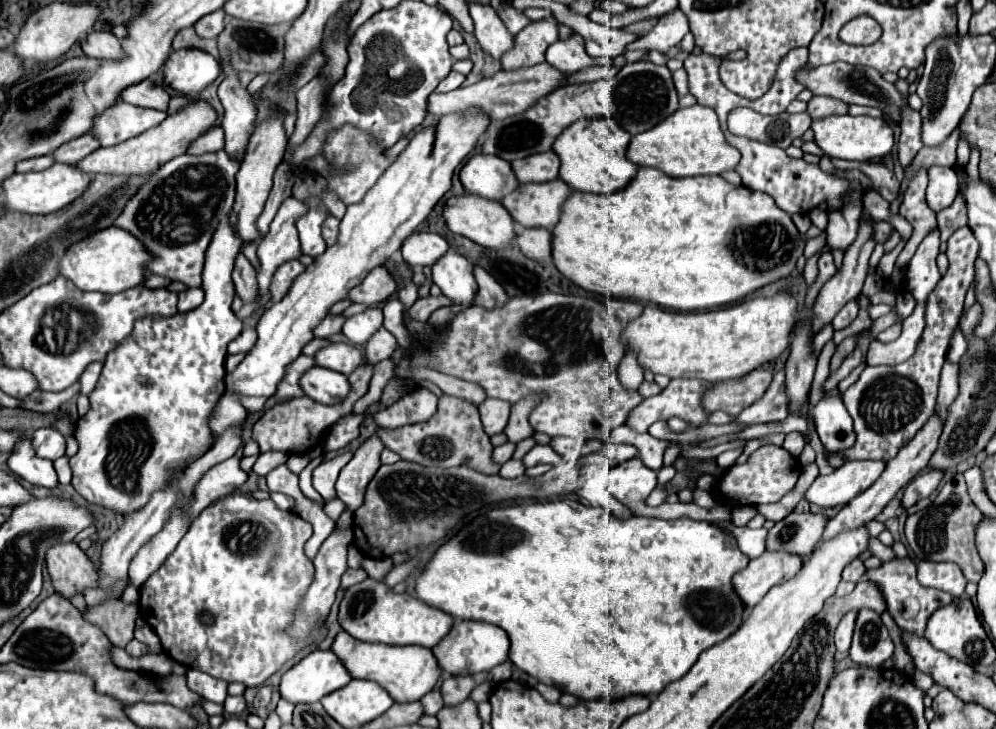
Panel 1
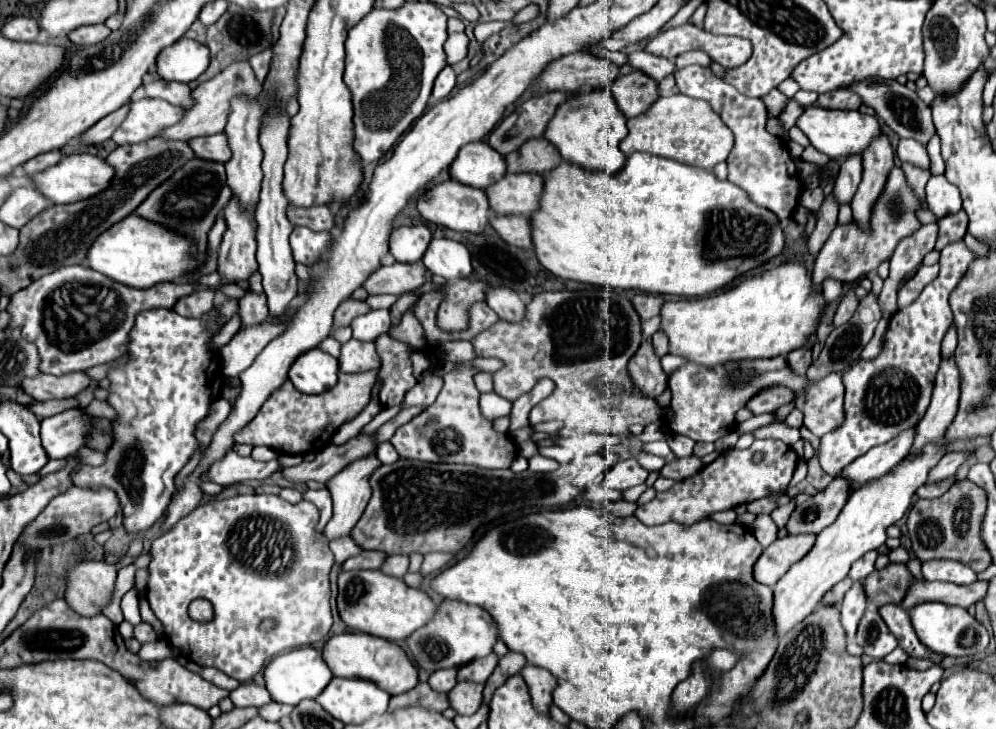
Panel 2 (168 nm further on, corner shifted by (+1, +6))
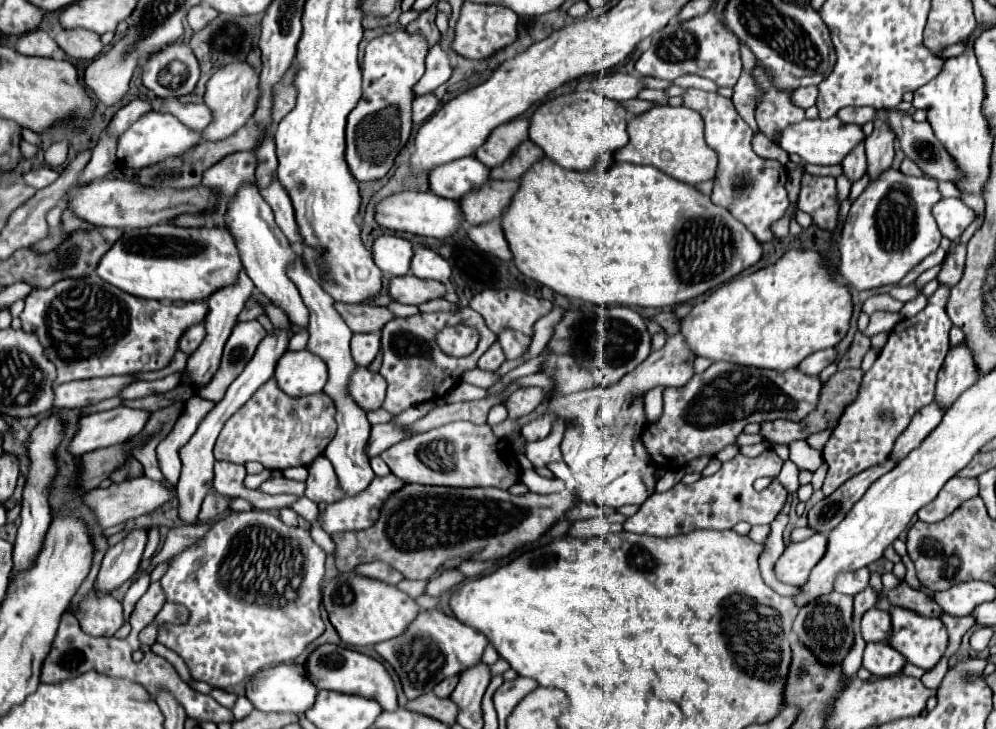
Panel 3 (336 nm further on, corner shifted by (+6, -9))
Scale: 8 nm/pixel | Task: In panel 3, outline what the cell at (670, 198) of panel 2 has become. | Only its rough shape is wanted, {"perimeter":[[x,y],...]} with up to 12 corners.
{"perimeter":[[540,159],[502,227],[520,273],[668,307],[762,257],[650,165]]}

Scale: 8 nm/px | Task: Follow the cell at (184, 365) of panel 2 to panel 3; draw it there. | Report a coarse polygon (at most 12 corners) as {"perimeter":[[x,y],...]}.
{"perimeter":[[146,535],[108,549],[94,585],[112,593],[138,571]]}

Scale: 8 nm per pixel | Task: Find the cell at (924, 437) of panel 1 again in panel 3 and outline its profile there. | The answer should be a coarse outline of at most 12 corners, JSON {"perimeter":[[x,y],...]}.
{"perimeter":[[952,347],[938,373],[936,401],[950,407],[980,377],[972,349]]}

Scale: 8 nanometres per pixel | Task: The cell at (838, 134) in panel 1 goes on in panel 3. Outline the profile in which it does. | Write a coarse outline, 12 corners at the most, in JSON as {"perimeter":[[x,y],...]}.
{"perimeter":[[802,119],[776,143],[804,163],[838,165],[864,141],[858,125]]}

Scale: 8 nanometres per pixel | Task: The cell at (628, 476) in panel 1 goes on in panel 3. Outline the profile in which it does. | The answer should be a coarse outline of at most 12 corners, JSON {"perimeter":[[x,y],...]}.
{"perimeter":[[626,473],[604,493],[606,507],[642,505],[648,489],[640,475]]}

